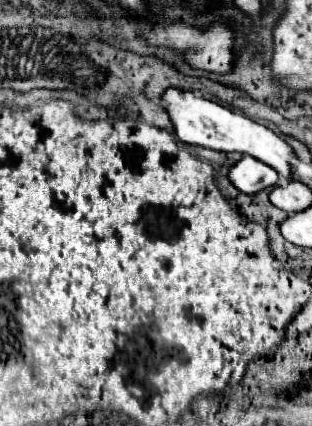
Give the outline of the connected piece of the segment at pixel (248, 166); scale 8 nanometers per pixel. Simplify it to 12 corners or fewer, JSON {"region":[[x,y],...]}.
{"region":[[243,156],[229,178],[245,194],[277,186],[279,174]]}

